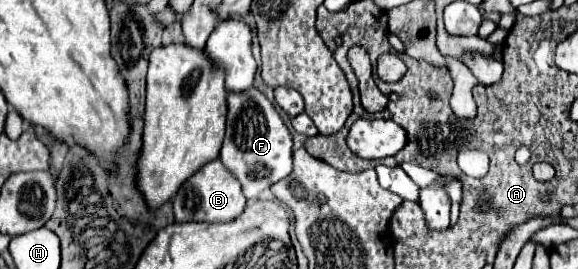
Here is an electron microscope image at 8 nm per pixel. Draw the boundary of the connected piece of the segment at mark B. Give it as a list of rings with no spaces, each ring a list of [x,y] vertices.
[[[210,161],[206,163],[198,173],[194,173],[176,193],[172,199],[174,203],[174,221],[176,223],[186,223],[186,221],[196,221],[196,223],[228,223],[234,221],[246,205],[246,197],[240,191],[240,183],[234,175],[222,167],[222,161]]]

